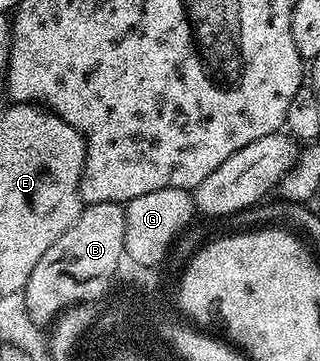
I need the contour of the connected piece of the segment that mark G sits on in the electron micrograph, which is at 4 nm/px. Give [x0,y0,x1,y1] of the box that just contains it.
[124,188,195,267]

